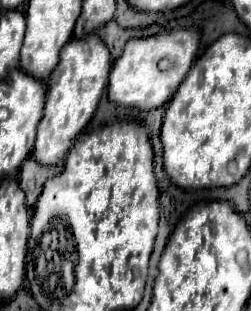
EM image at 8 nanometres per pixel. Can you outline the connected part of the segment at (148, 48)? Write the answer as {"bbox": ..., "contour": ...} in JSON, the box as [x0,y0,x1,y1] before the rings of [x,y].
{"bbox":[108,27,200,111],"contour":[[[192,27],[192,29],[172,29],[172,31],[160,33],[160,35],[130,39],[126,43],[120,59],[114,61],[114,67],[112,67],[112,73],[110,73],[110,85],[108,85],[108,99],[112,103],[124,105],[124,107],[138,107],[142,111],[162,107],[164,103],[168,103],[172,99],[172,95],[180,87],[180,83],[184,81],[188,69],[192,67],[192,63],[196,59],[198,45],[200,45],[200,29],[196,29],[196,27]]]}

